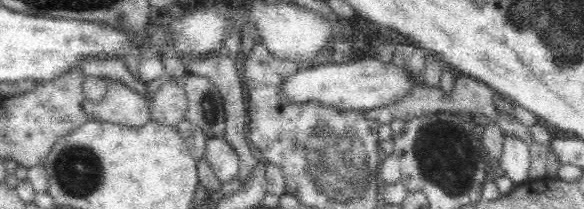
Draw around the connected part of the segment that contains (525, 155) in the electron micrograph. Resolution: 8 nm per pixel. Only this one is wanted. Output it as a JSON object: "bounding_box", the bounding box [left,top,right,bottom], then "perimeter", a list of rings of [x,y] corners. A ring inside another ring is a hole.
{"bounding_box":[499,135,531,187],"perimeter":[[[505,135],[499,162],[506,178],[512,180],[514,187],[529,180],[529,166],[531,156],[528,145],[514,135]]]}

